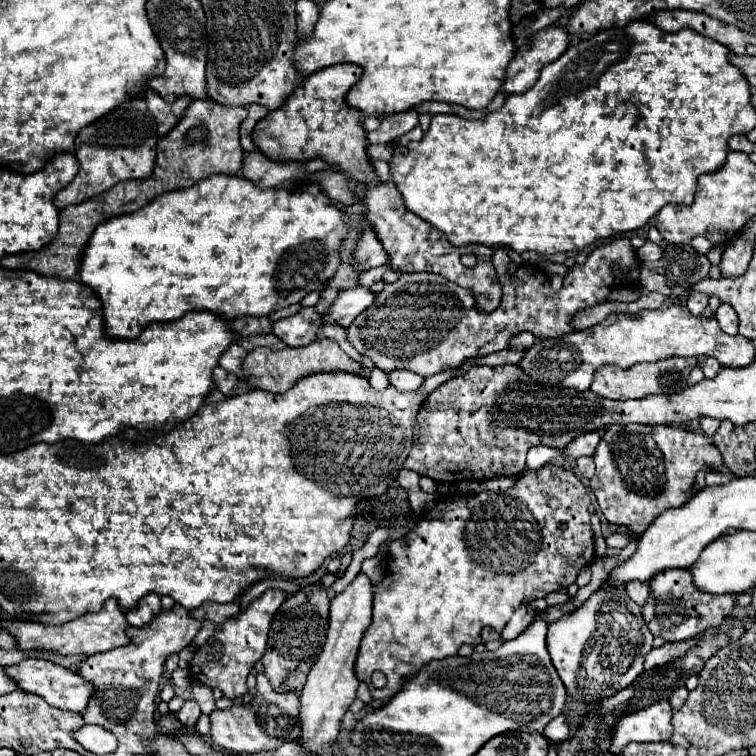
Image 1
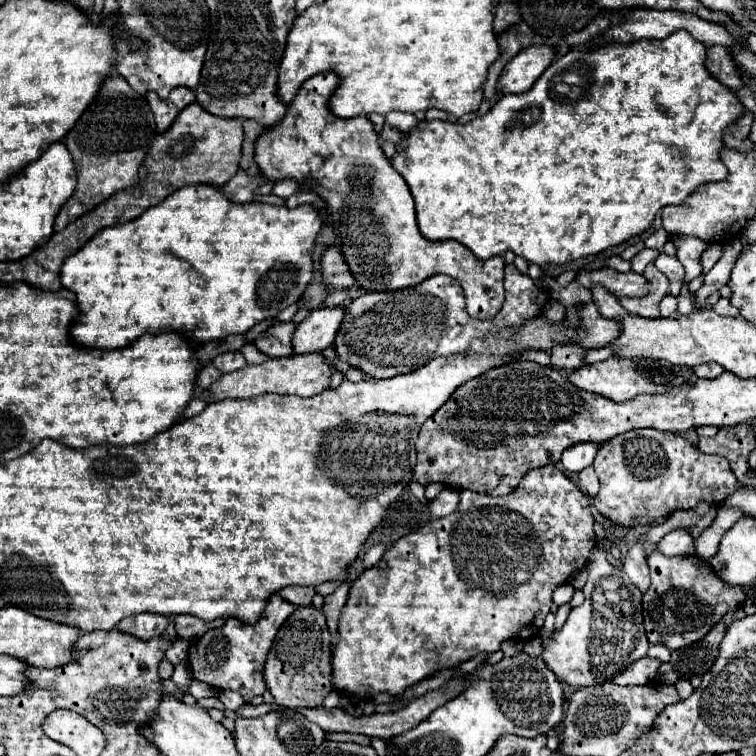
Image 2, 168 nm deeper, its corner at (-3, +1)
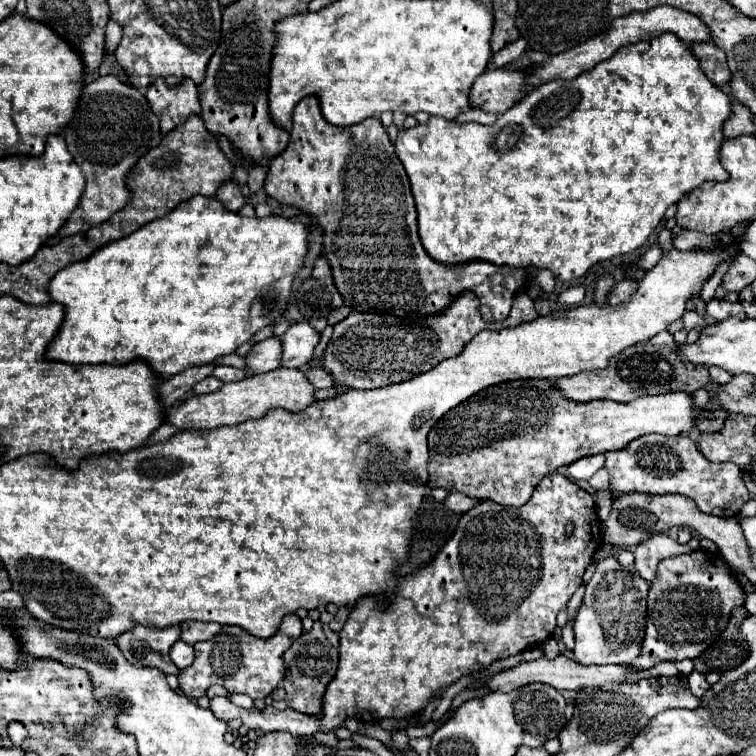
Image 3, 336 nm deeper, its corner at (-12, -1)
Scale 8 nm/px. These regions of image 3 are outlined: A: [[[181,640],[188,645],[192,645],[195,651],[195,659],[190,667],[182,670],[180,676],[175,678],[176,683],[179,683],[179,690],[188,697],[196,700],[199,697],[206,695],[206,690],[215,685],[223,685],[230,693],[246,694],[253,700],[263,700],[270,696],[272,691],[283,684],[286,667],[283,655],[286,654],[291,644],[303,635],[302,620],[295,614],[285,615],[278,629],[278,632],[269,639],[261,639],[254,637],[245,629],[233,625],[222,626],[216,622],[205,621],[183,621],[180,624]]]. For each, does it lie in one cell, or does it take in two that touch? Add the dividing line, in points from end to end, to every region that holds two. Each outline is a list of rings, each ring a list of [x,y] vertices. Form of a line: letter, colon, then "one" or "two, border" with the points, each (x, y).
A: two, border (222, 627), (210, 638), (200, 640), (192, 645)

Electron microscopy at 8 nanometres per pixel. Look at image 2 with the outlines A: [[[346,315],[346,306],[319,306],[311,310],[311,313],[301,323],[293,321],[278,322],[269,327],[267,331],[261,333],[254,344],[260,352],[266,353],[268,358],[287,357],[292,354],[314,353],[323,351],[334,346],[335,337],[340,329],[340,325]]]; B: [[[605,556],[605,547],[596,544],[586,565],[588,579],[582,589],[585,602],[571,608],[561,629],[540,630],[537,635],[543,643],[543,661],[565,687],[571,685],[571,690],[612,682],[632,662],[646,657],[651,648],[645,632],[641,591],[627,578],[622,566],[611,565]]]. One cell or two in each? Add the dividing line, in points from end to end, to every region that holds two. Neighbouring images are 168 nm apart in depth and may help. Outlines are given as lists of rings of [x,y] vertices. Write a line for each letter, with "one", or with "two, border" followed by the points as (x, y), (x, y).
A: two, border (298, 324), (292, 334), (293, 353)
B: one

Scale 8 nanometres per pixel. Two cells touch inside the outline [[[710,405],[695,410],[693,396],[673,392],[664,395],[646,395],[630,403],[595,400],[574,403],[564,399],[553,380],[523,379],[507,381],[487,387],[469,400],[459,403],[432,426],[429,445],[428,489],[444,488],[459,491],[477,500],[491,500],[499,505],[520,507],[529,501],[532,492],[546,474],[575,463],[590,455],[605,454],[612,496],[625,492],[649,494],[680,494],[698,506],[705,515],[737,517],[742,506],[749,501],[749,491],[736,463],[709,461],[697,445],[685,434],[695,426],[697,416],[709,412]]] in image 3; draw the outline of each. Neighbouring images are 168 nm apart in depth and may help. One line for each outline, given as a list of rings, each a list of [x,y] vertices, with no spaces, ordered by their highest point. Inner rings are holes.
[[[523,379],[507,381],[487,387],[469,400],[459,403],[432,426],[429,445],[428,489],[444,488],[448,492],[459,491],[477,500],[491,500],[499,505],[520,507],[529,501],[532,492],[546,474],[575,463],[590,455],[619,451],[628,443],[648,434],[676,436],[686,434],[695,426],[697,416],[709,412],[710,405],[695,410],[693,396],[673,392],[664,395],[646,395],[630,403],[610,400],[595,400],[574,403],[564,399],[553,380]]]
[[[648,434],[639,437],[639,439],[634,439],[624,449],[605,454],[605,471],[608,471],[609,474],[612,496],[619,496],[625,492],[680,494],[692,499],[698,506],[698,510],[705,515],[714,515],[715,517],[739,516],[742,506],[750,499],[740,467],[732,462],[716,463],[709,461],[700,452],[694,441],[685,434],[676,436]]]

